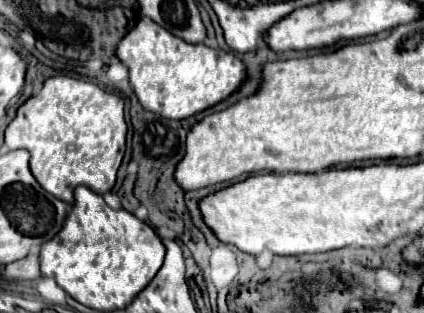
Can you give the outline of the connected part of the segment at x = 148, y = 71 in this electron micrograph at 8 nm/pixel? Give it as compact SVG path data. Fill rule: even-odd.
M142 17L122 37L116 53L130 69L130 83L134 85L140 105L160 117L176 121L218 105L236 93L248 77L246 65L232 51L212 49L204 43L186 43L148 17Z

